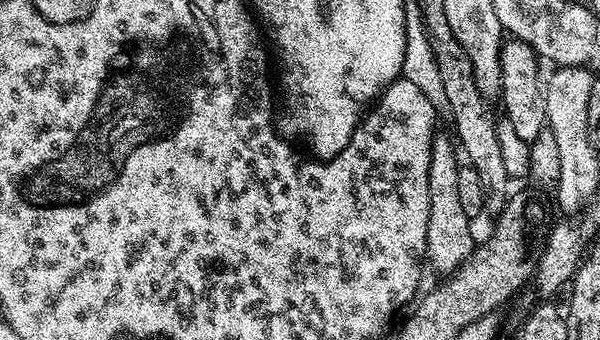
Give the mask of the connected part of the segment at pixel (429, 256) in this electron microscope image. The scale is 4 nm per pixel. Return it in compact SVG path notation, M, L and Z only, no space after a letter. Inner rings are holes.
M436 134L431 146L431 160L429 161L429 233L427 234L426 262L439 277L450 277L462 263L466 263L471 252L475 250L475 243L470 233L471 219L461 205L457 190L457 177L460 164L455 161L457 147L443 136Z

